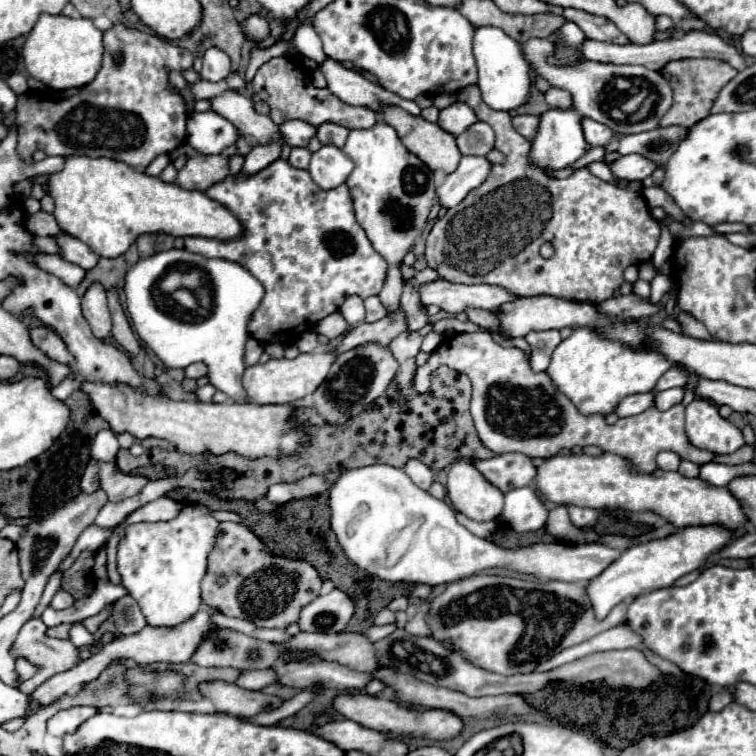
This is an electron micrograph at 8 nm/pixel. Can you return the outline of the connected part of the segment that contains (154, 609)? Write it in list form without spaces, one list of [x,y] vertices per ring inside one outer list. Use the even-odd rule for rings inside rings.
[[[186,502],[174,520],[138,522],[138,524],[130,524],[124,528],[124,536],[118,544],[118,556],[116,556],[120,584],[140,604],[142,614],[146,616],[146,622],[150,626],[176,626],[200,610],[202,606],[200,580],[206,574],[208,554],[212,546],[216,544],[218,524],[220,522],[212,516],[212,510],[208,506],[198,504],[198,502],[192,502],[192,504]]]

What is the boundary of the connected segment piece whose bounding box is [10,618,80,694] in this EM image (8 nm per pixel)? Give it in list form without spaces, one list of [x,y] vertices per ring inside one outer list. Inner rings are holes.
[[[30,618],[30,620],[22,626],[18,638],[14,640],[14,644],[12,644],[12,648],[10,648],[10,654],[12,654],[14,658],[26,658],[30,664],[34,664],[34,666],[38,668],[38,672],[36,672],[36,676],[32,676],[32,680],[22,682],[22,684],[18,686],[18,690],[20,690],[22,694],[34,692],[34,690],[36,690],[42,682],[46,682],[50,676],[54,676],[54,674],[58,674],[58,672],[64,672],[64,670],[68,670],[68,668],[72,668],[72,666],[76,666],[76,664],[80,662],[78,648],[76,648],[70,640],[60,640],[60,638],[50,638],[50,636],[46,636],[46,624],[44,624],[40,618]]]

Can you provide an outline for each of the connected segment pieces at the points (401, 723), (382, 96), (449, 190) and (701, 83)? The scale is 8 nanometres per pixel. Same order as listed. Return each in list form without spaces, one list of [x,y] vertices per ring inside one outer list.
[[[354,692],[354,694],[338,694],[332,702],[334,710],[338,714],[342,714],[348,720],[354,720],[366,728],[384,732],[384,734],[414,734],[414,736],[424,736],[424,738],[432,738],[432,740],[448,740],[460,734],[460,730],[464,728],[462,720],[456,718],[452,712],[444,712],[444,710],[424,710],[418,712],[416,708],[406,708],[400,706],[398,702],[392,700],[384,700],[380,696],[368,696],[364,692]]]
[[[326,58],[320,64],[320,70],[328,82],[328,90],[336,94],[340,100],[352,106],[366,106],[370,110],[378,110],[382,104],[394,104],[402,110],[418,116],[420,108],[412,100],[404,100],[394,92],[388,92],[386,88],[378,86],[358,70],[350,70],[336,62],[334,58]]]
[[[462,156],[458,168],[446,176],[442,186],[436,188],[440,204],[444,208],[460,204],[470,190],[478,188],[486,180],[490,166],[492,164],[482,156]]]
[[[684,58],[676,62],[668,62],[668,66],[660,68],[660,74],[664,74],[664,80],[674,90],[674,104],[670,106],[668,114],[660,120],[660,126],[692,126],[698,120],[706,118],[710,114],[712,102],[716,102],[716,94],[738,74],[732,66],[720,60],[706,60],[706,58]]]

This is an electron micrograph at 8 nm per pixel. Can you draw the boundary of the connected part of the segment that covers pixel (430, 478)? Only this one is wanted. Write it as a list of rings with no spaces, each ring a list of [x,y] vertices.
[[[412,458],[412,460],[406,462],[404,472],[406,472],[408,478],[410,478],[416,486],[420,486],[422,490],[428,490],[430,484],[434,482],[434,474],[432,474],[432,470],[430,470],[428,466],[424,466],[424,464],[422,464],[420,460],[416,460],[416,458]]]

